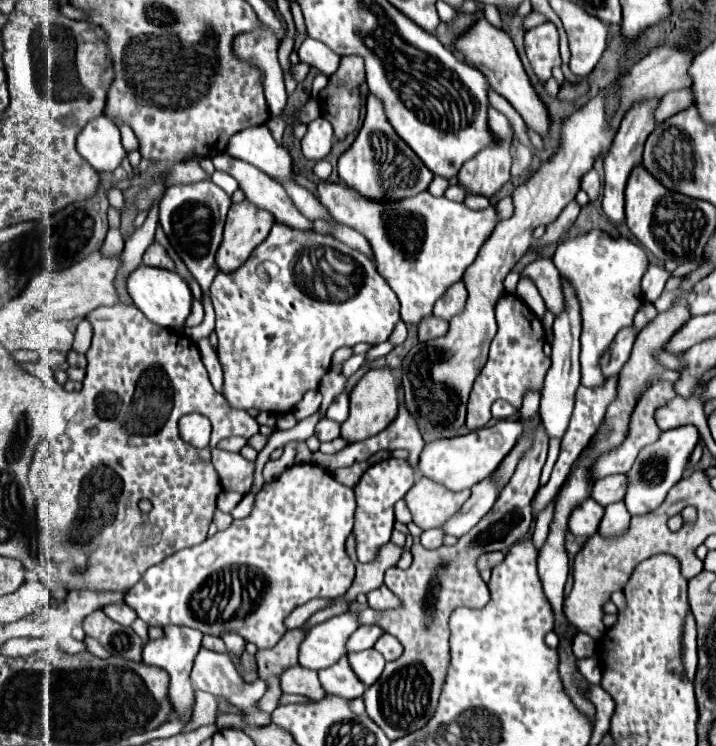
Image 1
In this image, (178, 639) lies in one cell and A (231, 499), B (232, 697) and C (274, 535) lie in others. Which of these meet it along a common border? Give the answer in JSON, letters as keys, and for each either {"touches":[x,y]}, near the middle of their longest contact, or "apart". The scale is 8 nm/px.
{"A":"apart","B":{"touches":[190,669]},"C":{"touches":[188,627]}}

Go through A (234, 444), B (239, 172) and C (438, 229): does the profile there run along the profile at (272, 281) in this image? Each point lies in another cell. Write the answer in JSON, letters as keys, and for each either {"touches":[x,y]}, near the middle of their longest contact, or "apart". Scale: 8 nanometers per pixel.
{"A":"apart","B":{"touches":[292,226]},"C":{"touches":[389,286]}}

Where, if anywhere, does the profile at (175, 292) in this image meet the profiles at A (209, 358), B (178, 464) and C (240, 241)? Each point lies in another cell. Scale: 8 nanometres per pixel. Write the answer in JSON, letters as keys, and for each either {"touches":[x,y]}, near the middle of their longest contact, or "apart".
{"A":"apart","B":{"touches":[151,320]},"C":"apart"}

